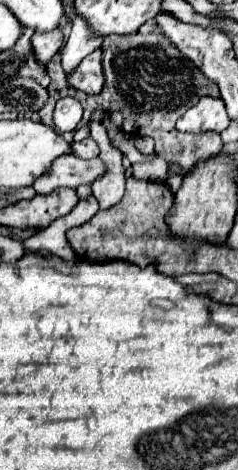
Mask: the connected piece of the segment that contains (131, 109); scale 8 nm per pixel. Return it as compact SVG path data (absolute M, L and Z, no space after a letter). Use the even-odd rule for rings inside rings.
M154 20L144 22L134 34L112 34L104 38L104 88L96 96L84 96L80 92L72 92L70 86L64 84L60 52L48 62L50 76L50 100L40 110L42 124L52 122L52 106L56 102L56 92L66 96L76 96L84 104L84 120L92 110L104 110L106 114L120 112L124 116L122 132L130 136L150 136L156 142L160 158L168 162L178 162L184 170L190 170L196 160L210 158L222 150L220 134L180 134L176 130L176 120L198 102L202 94L214 94L214 84L204 78L204 74L194 66L192 60L184 58L176 46L162 34Z

